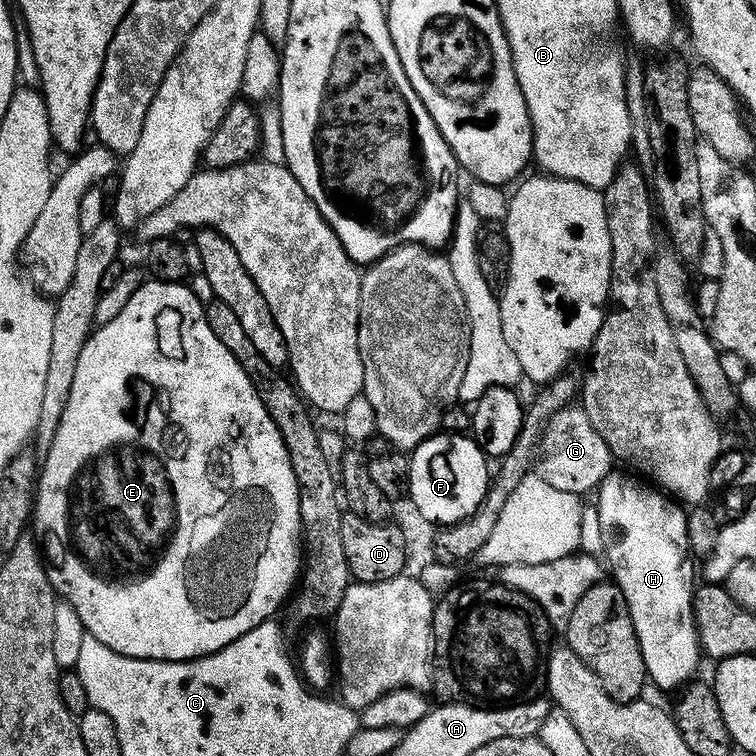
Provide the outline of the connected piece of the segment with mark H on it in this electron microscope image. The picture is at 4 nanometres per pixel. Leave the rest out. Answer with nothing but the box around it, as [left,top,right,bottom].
[594,472,702,690]

